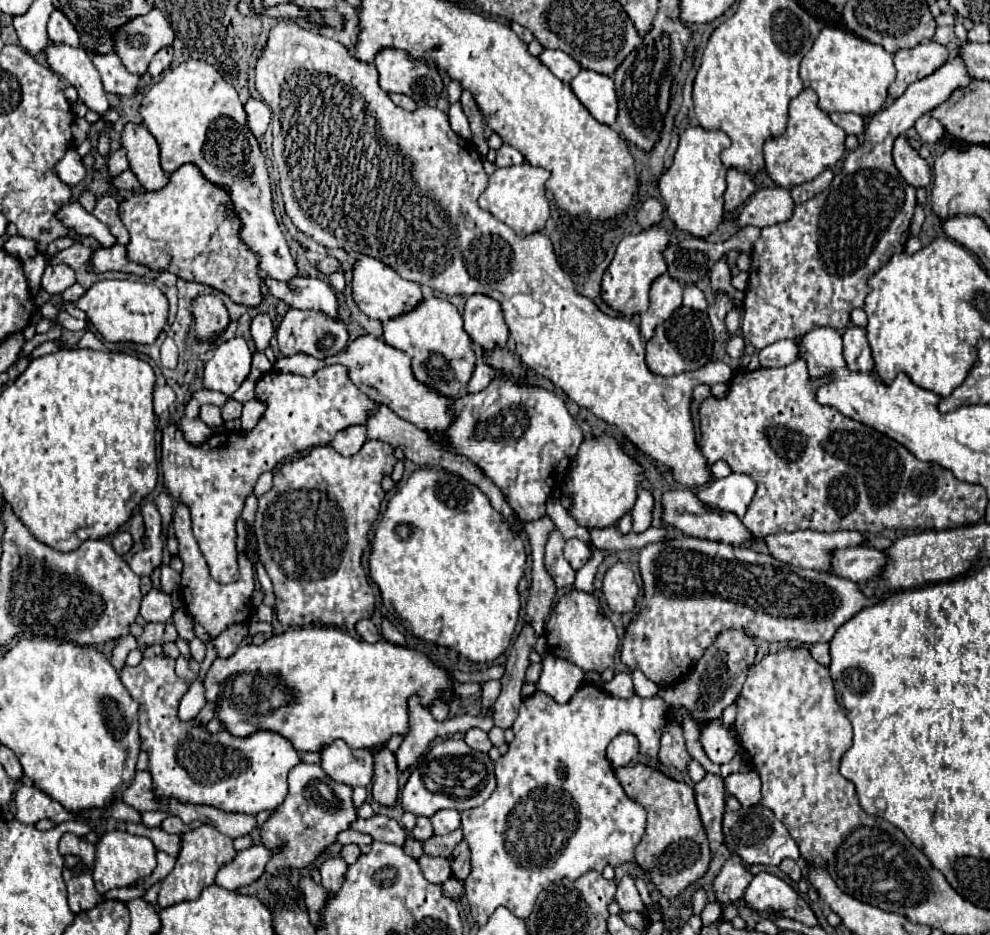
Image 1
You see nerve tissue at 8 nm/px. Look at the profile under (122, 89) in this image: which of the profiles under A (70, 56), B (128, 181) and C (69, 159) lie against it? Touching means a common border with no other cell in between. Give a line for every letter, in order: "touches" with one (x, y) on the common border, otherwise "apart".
A: touches (98, 72)
B: apart
C: apart

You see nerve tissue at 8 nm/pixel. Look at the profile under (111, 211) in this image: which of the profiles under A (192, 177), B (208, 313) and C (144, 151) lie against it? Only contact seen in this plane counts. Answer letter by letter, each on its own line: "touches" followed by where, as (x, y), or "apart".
A: touches (123, 223)
B: apart
C: apart

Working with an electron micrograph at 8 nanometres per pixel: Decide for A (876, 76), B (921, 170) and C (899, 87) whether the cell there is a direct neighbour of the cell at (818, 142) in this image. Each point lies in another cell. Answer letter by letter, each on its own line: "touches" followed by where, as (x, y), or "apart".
A: touches (817, 100)
B: apart
C: apart

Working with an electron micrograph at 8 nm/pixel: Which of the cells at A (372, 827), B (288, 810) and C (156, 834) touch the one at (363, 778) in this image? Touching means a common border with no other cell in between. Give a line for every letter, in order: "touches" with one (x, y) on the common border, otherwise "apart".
A: apart
B: touches (332, 778)
C: apart

